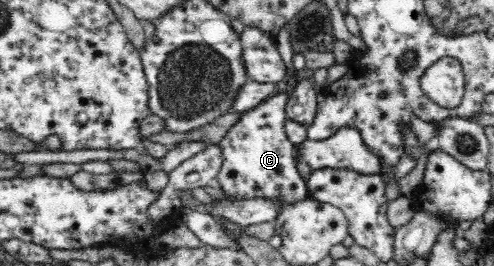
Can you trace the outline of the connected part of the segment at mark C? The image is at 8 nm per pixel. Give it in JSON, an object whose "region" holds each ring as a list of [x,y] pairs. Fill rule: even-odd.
{"region":[[[285,92],[271,94],[253,109],[243,112],[237,123],[218,143],[221,154],[223,154],[223,163],[214,184],[221,186],[225,194],[234,198],[233,201],[239,199],[274,199],[274,201],[282,201],[281,213],[287,205],[297,203],[297,201],[305,201],[309,197],[310,192],[296,166],[295,145],[289,141],[286,134],[285,107],[287,99],[288,95]]]}

